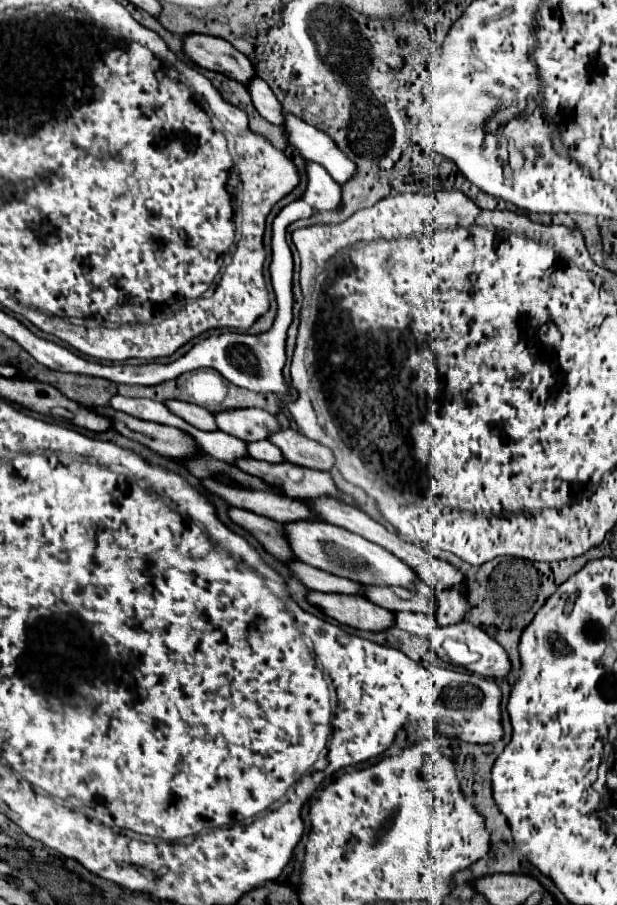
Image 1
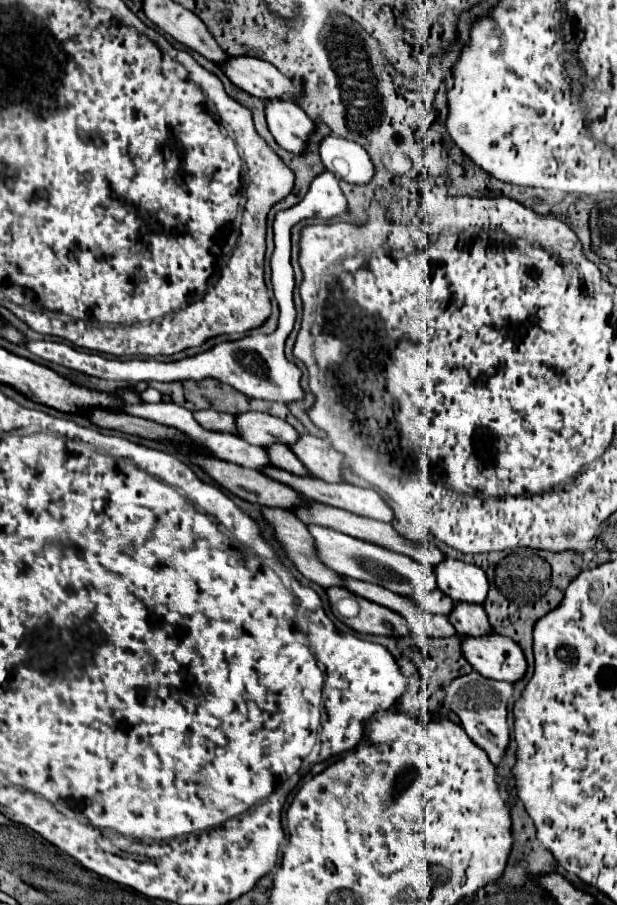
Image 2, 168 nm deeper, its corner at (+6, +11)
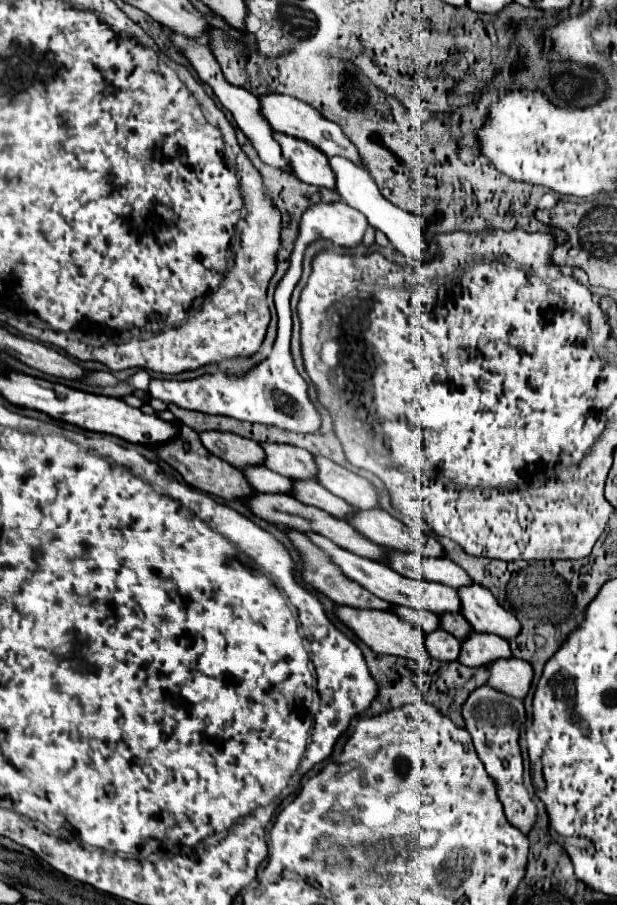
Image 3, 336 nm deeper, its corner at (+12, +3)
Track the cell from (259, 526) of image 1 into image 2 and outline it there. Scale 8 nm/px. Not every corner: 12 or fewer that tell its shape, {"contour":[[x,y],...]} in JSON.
{"contour":[[260,508],[286,556],[322,588],[342,586],[320,564],[304,522],[290,510]]}

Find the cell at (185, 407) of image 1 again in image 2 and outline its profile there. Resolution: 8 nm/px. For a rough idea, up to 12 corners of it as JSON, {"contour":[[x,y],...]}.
{"contour":[[198,410],[194,418],[214,432],[236,434],[234,416],[214,410]]}

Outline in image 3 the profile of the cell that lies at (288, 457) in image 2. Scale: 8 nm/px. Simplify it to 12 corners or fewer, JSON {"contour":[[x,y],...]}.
{"contour":[[296,480],[296,498],[348,520],[356,508],[324,486]]}

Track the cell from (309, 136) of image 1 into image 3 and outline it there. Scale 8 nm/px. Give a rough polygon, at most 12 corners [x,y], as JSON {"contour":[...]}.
{"contour":[[330,158],[336,190],[402,256],[428,250],[424,218],[380,194],[370,172]]}

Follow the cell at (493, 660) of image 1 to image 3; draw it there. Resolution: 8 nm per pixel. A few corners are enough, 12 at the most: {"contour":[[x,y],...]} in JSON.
{"contour":[[520,658],[492,662],[488,684],[526,698],[532,666]]}

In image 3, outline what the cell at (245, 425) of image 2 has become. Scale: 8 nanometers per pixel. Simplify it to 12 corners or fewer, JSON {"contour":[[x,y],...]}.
{"contour":[[262,444],[266,466],[290,480],[318,482],[314,456],[288,444]]}

